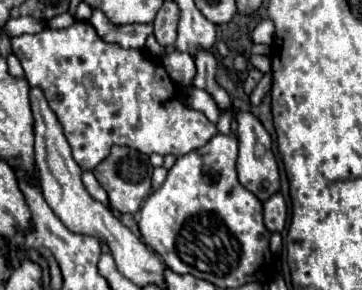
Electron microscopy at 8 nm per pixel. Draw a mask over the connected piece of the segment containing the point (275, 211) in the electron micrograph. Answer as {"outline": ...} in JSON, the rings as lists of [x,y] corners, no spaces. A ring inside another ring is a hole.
{"outline":[[[274,194],[264,202],[264,224],[270,232],[282,232],[286,224],[286,202],[282,194]]]}

